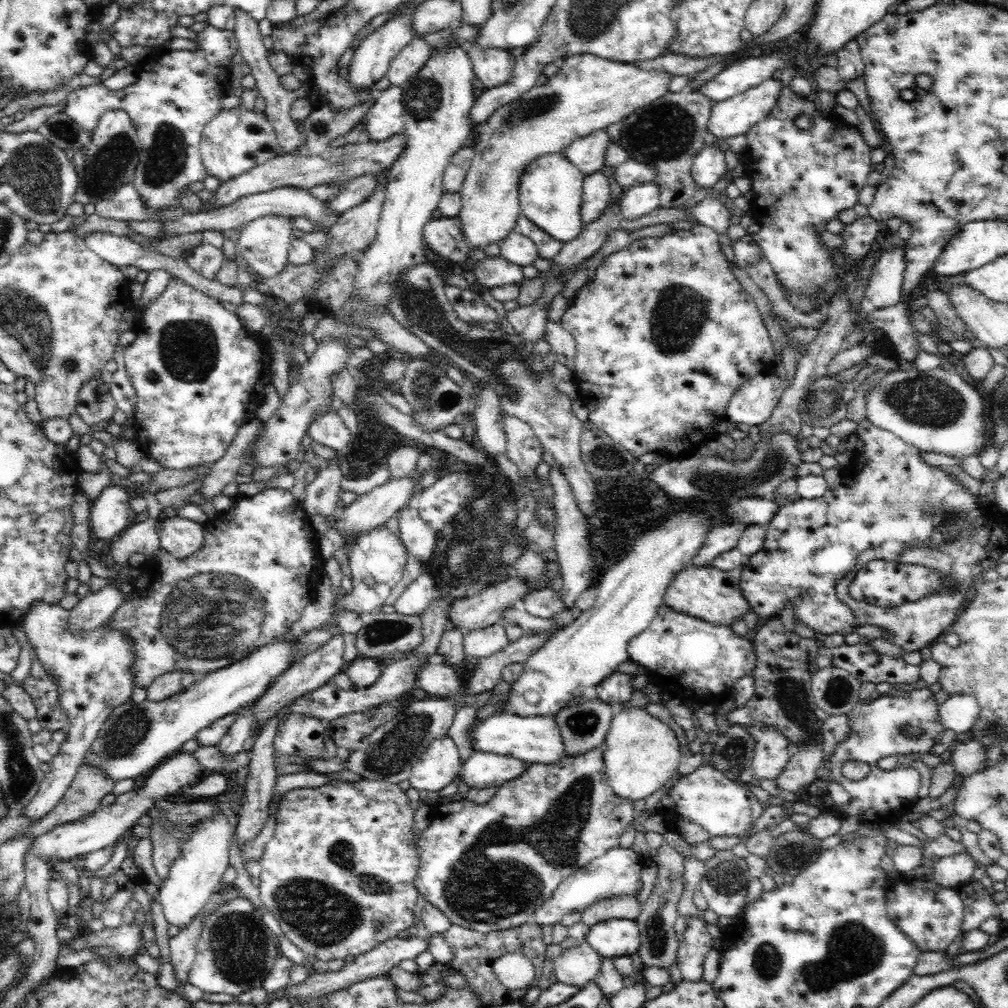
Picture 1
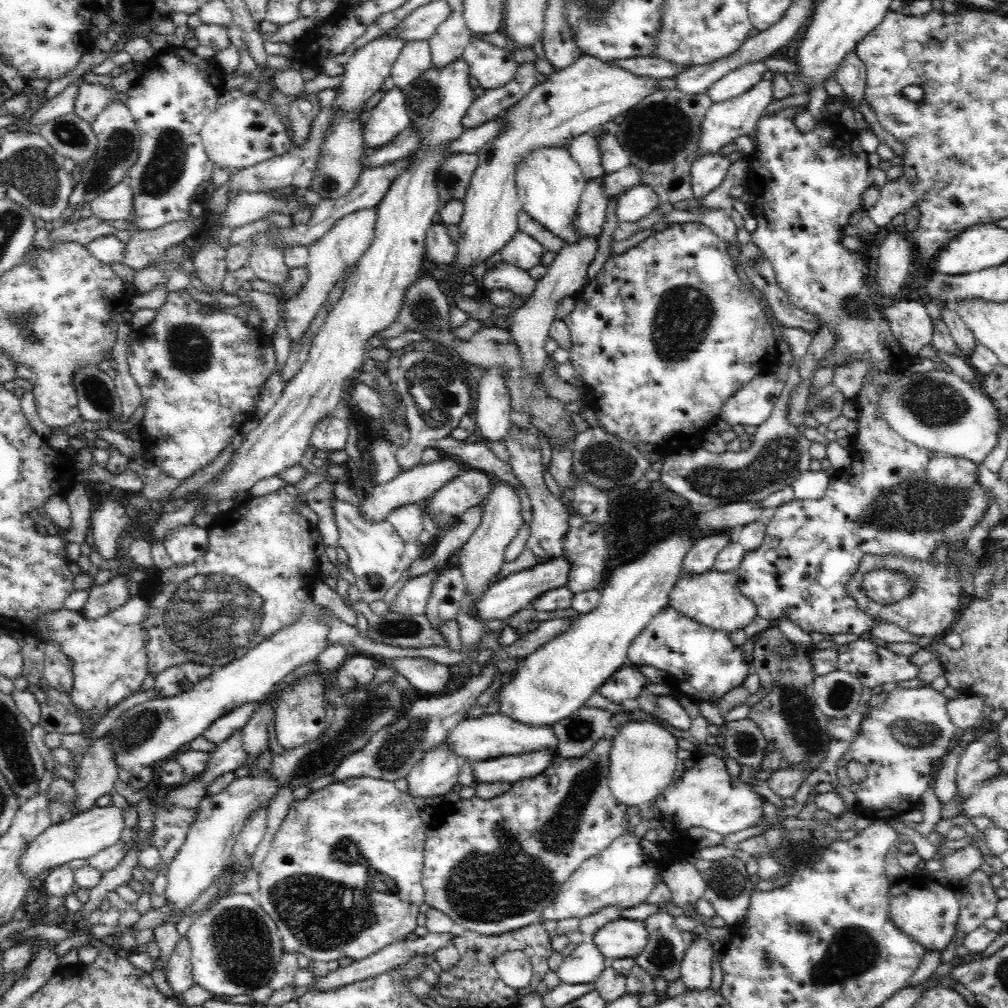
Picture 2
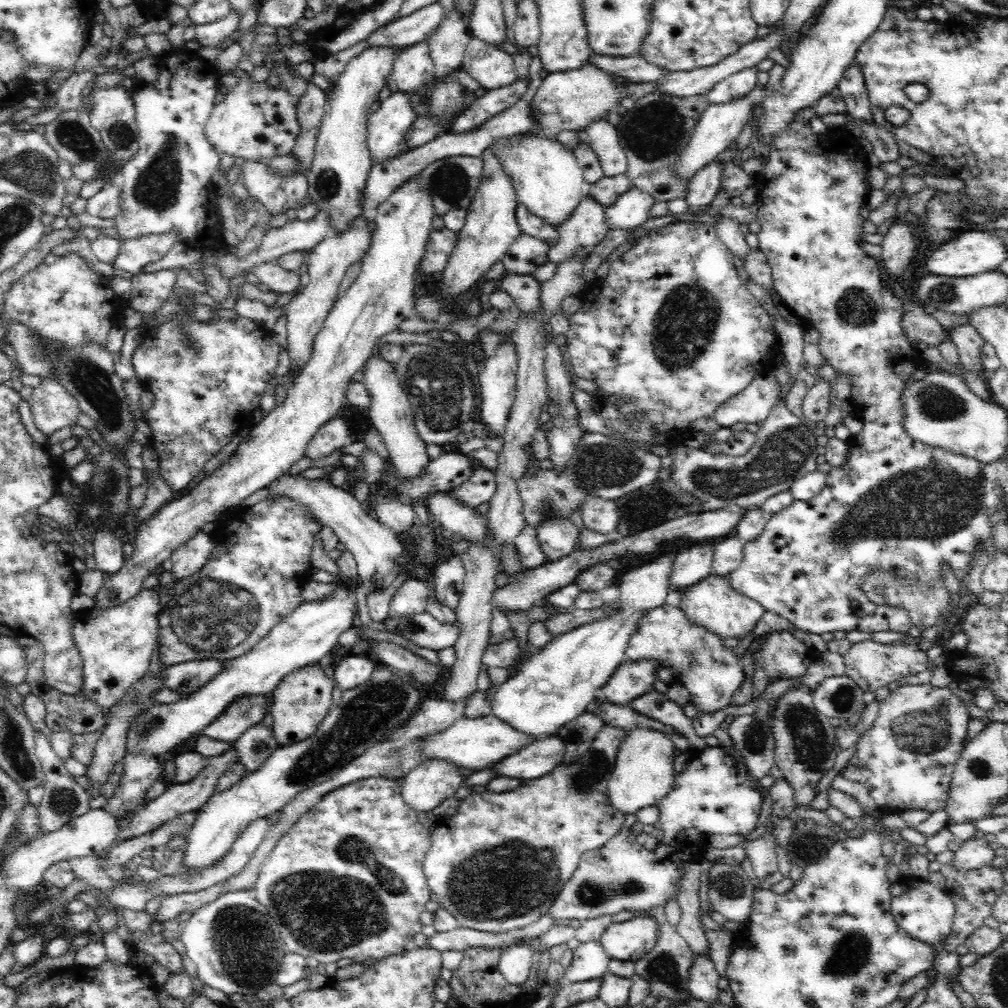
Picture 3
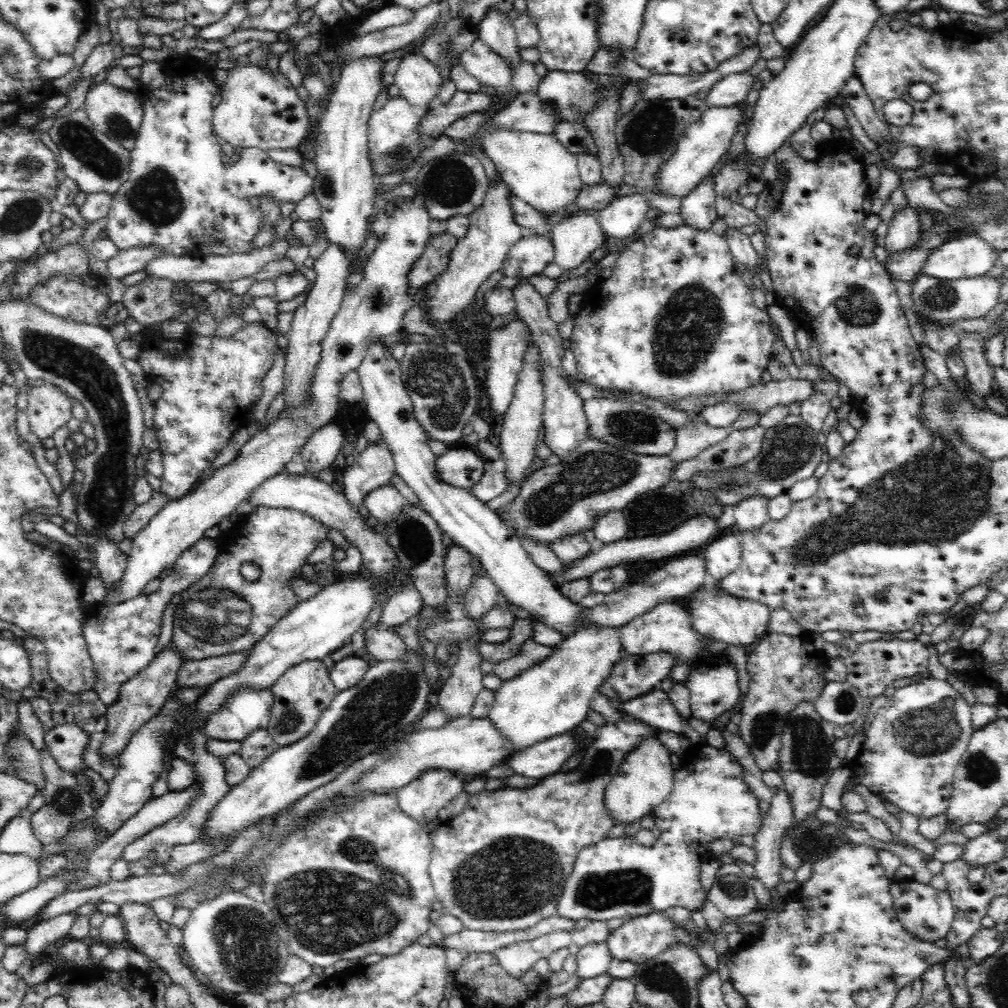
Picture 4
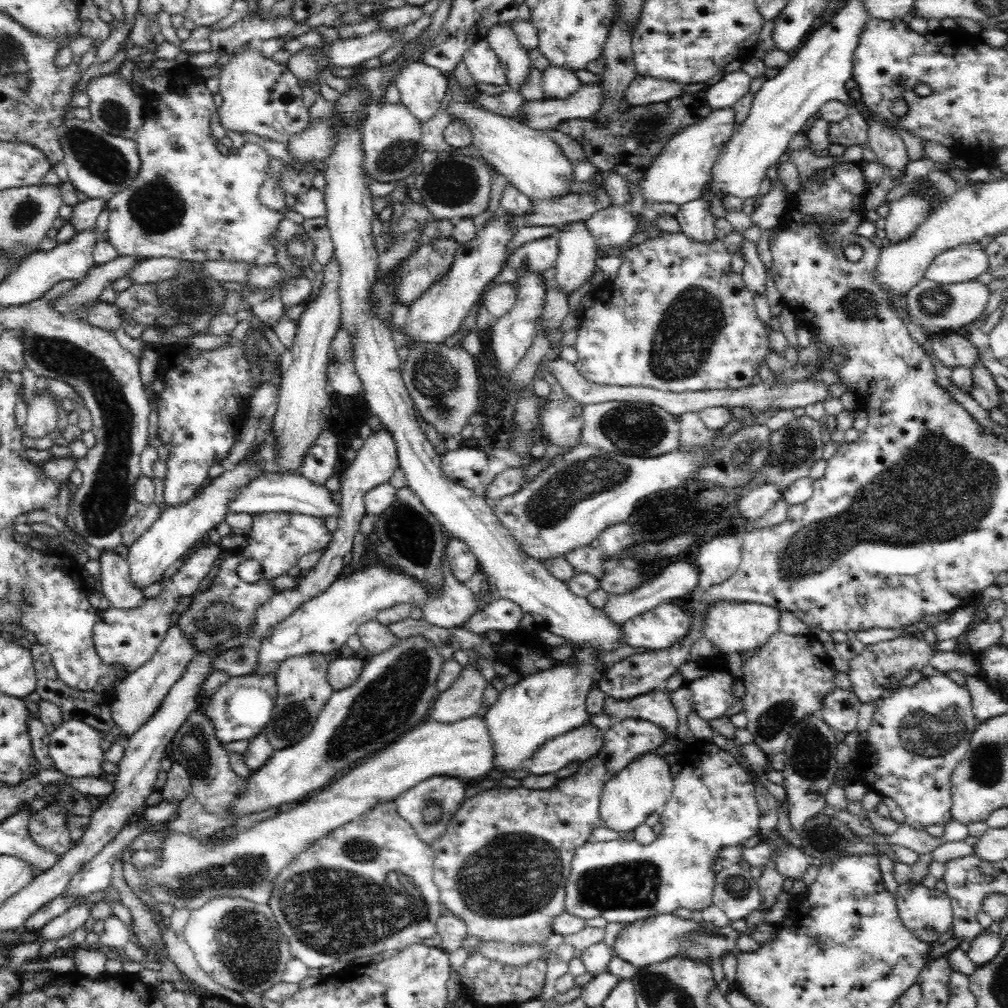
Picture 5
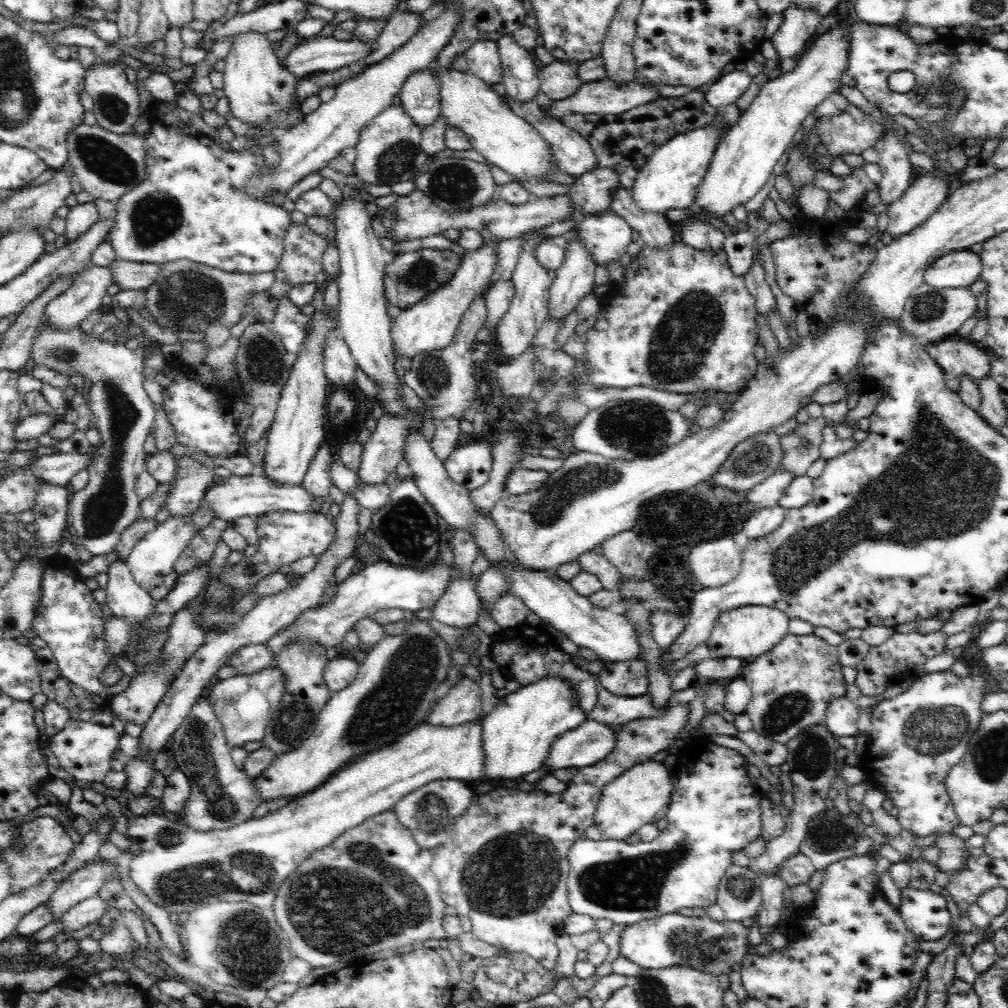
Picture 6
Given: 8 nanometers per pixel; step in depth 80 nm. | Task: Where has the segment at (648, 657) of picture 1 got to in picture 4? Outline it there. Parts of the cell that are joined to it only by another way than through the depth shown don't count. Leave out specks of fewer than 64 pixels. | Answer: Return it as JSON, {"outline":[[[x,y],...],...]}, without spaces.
{"outline":[[[676,603],[655,605],[649,612],[634,618],[629,621],[628,624],[622,626],[620,630],[620,641],[622,641],[622,647],[625,651],[625,656],[646,656],[648,654],[656,654],[662,652],[663,654],[672,654],[673,658],[677,660],[676,666],[687,666],[688,678],[683,681],[690,690],[690,704],[692,719],[701,720],[705,723],[710,723],[715,719],[718,719],[724,712],[734,708],[738,696],[740,696],[740,686],[738,685],[738,673],[732,660],[728,658],[724,653],[716,653],[711,651],[711,644],[706,641],[712,641],[708,639],[708,636],[700,635],[700,633],[694,630],[693,625],[690,622],[689,614],[684,608]]]}

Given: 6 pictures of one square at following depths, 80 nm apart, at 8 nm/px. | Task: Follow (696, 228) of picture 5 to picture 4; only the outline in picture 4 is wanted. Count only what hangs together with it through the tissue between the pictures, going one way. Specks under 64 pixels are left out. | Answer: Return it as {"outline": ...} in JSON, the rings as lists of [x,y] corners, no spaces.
{"outline":[[[712,173],[707,175],[696,188],[680,200],[680,211],[685,224],[702,231],[713,228],[712,222],[717,217],[715,182]]]}

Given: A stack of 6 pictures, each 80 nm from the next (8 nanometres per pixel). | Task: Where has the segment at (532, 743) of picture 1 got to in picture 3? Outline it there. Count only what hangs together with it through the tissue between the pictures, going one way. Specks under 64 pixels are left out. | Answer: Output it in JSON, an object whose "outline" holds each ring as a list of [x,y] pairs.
{"outline":[[[490,714],[483,718],[460,718],[454,722],[446,732],[428,737],[423,742],[423,748],[420,754],[423,758],[439,758],[440,760],[451,760],[456,766],[468,768],[468,770],[482,770],[490,768],[492,764],[504,760],[504,757],[510,756],[523,748],[529,746],[540,737],[526,735],[504,721],[496,719],[496,716]]]}

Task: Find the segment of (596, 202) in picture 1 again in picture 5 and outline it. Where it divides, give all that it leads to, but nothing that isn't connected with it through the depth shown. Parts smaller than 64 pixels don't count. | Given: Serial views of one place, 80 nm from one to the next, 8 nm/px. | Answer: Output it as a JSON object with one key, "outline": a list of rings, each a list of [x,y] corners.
{"outline":[[[587,221],[568,222],[556,229],[554,236],[559,252],[555,262],[557,271],[554,280],[557,288],[574,292],[594,272],[598,243],[588,228]]]}

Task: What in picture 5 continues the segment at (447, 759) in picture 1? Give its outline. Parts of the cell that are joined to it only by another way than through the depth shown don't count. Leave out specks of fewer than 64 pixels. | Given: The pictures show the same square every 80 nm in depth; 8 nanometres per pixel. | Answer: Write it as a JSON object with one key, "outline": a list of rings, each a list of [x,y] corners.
{"outline":[[[428,776],[426,780],[420,780],[416,786],[408,788],[406,792],[402,792],[398,798],[395,798],[397,811],[400,816],[404,817],[417,832],[420,840],[431,844],[436,836],[440,836],[451,819],[450,812],[460,808],[464,800],[465,787],[458,778],[451,776]]]}

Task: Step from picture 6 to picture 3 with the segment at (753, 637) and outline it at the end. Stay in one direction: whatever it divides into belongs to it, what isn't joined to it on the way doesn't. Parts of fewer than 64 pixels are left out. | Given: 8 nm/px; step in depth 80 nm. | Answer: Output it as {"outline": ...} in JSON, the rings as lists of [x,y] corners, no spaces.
{"outline":[[[711,572],[711,576],[705,577],[692,587],[678,591],[680,596],[679,608],[694,625],[702,626],[709,632],[714,632],[722,639],[735,636],[743,637],[749,634],[756,626],[756,622],[765,612],[764,608],[755,600],[736,592],[730,585],[730,576],[716,575]]]}

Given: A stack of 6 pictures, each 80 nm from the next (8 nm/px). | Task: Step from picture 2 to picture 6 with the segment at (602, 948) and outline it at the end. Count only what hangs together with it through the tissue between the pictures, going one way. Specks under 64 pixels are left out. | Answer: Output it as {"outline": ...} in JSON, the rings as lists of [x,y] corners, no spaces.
{"outline":[[[672,913],[624,926],[619,940],[619,954],[640,969],[668,968],[679,964],[702,972],[711,972],[716,977],[720,972],[726,975],[734,966],[740,968],[742,958],[750,953],[746,949],[746,942],[748,929],[741,922],[726,919],[718,923],[708,915],[686,917]]]}

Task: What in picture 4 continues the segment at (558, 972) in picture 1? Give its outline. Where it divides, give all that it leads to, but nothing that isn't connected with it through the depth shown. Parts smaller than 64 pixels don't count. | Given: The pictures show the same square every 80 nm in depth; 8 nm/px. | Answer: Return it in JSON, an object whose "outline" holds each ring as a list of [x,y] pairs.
{"outline":[[[606,941],[592,942],[580,946],[576,955],[576,968],[574,976],[582,979],[596,978],[606,974],[613,959]]]}

